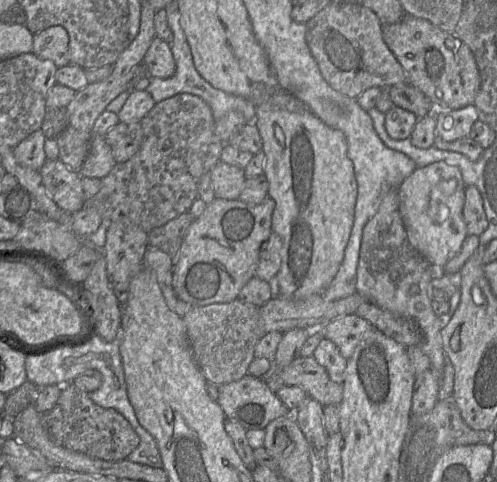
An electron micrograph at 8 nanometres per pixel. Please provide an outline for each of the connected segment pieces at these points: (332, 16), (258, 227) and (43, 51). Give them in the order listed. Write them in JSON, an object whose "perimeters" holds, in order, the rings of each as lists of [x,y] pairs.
{"perimeters":[[[[331,2],[307,23],[306,41],[324,80],[335,91],[357,99],[372,87],[390,89],[406,84],[406,73],[383,40],[383,25],[369,8]]],[[[267,197],[260,204],[248,205],[240,200],[215,198],[190,224],[177,259],[172,259],[172,285],[177,297],[192,306],[228,303],[236,300],[241,289],[255,276],[261,246],[271,233],[275,202]]],[[[52,26],[33,35],[34,55],[54,62],[57,68],[70,64],[69,36],[62,26]]]]}

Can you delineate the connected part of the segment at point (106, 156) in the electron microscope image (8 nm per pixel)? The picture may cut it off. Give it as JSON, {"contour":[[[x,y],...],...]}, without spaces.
{"contour":[[[92,133],[89,154],[79,172],[80,176],[102,179],[115,165],[111,148],[104,136]]]}

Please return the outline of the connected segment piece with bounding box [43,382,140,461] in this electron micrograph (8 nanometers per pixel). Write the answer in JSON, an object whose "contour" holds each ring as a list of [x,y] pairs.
{"contour":[[[73,382],[62,385],[55,406],[43,414],[45,428],[56,443],[93,458],[106,461],[124,460],[140,444],[139,436],[121,413],[95,404],[89,393]]]}

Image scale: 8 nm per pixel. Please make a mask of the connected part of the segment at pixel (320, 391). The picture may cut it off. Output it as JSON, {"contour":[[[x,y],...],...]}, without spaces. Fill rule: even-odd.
{"contour":[[[313,356],[296,358],[268,381],[273,386],[297,386],[322,406],[339,405],[343,398],[342,384],[333,382]]]}

